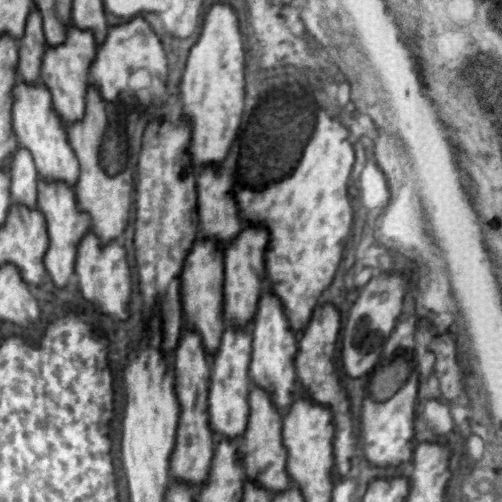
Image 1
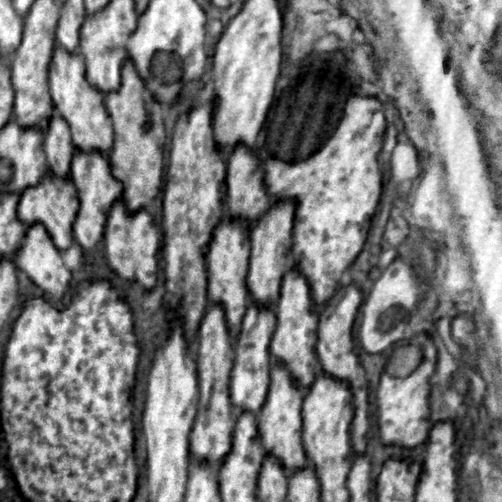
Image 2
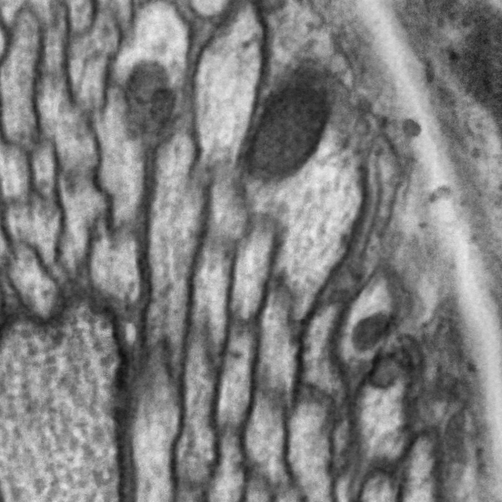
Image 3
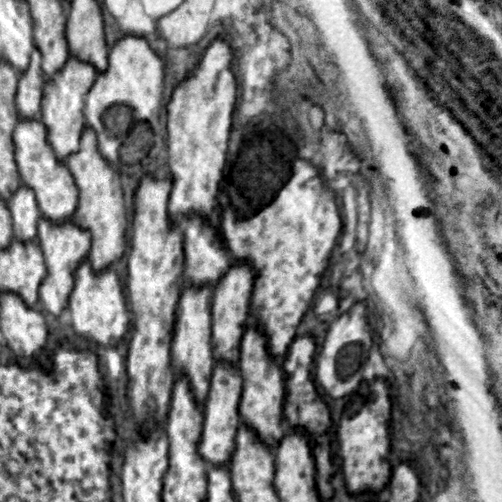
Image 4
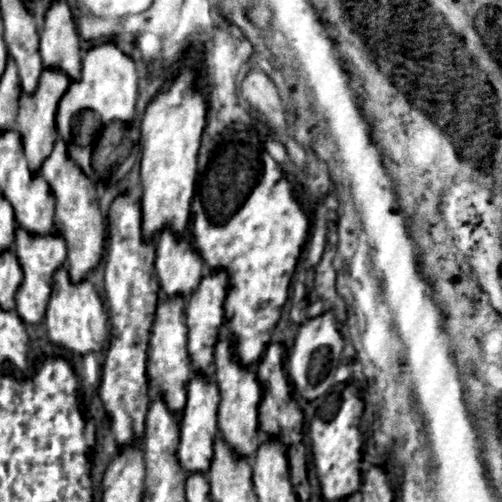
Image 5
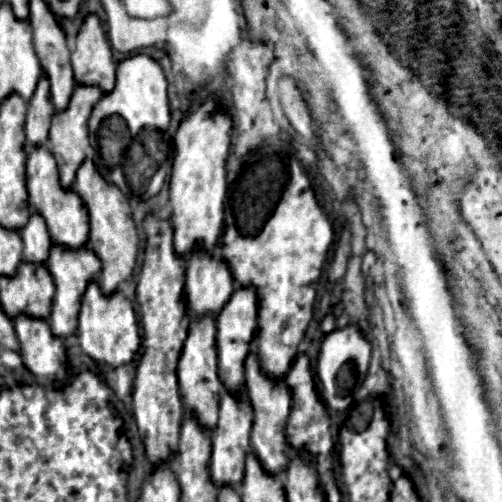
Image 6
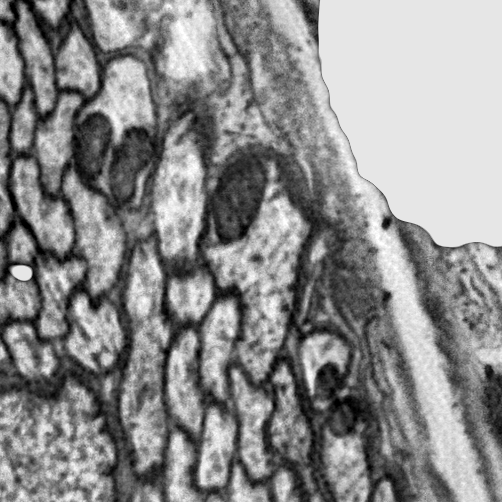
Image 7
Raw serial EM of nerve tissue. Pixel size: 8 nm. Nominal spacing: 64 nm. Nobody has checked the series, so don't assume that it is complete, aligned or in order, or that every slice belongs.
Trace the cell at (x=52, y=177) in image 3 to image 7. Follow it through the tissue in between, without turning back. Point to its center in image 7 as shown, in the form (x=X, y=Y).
(x=22, y=251)

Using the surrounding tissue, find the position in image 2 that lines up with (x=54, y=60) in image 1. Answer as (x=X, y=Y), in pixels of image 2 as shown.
(x=93, y=17)

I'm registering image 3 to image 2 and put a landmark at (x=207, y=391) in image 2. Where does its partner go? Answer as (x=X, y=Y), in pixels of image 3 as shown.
(x=191, y=399)

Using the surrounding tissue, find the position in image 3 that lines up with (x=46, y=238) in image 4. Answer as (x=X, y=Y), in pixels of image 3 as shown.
(x=67, y=206)

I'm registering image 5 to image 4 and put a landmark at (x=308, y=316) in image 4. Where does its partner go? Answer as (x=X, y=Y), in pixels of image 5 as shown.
(x=283, y=313)

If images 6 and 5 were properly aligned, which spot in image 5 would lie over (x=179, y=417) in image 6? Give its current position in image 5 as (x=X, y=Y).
(x=147, y=414)

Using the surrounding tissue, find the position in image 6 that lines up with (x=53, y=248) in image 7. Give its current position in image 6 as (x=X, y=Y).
(x=69, y=251)

